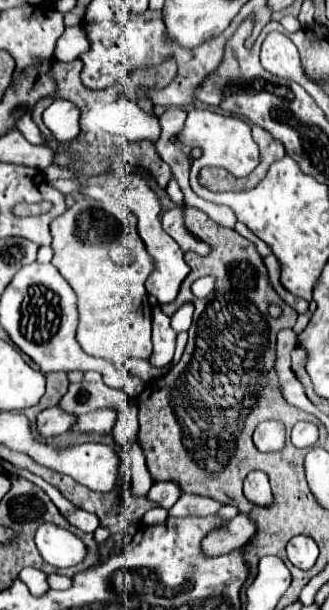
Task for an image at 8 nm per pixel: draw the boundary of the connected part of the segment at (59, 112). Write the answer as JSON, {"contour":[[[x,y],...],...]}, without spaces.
{"contour":[[[56,99],[43,113],[45,125],[58,143],[70,143],[78,135],[80,113],[72,103]]]}

